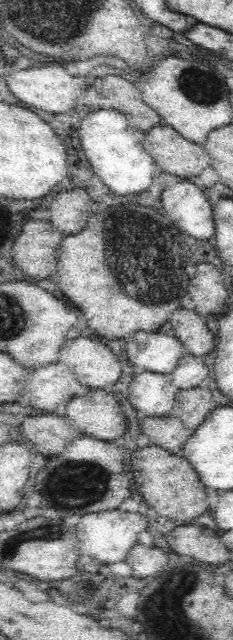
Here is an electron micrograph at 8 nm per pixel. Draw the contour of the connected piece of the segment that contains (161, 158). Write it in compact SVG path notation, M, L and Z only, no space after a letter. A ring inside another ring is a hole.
M157 124L144 134L141 141L144 150L164 172L193 177L211 166L210 155L204 146L186 140L168 125Z

